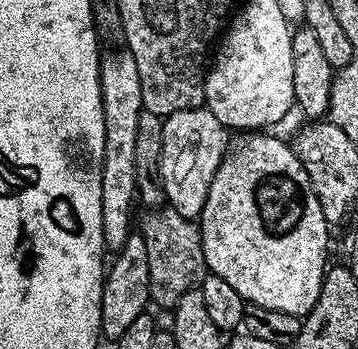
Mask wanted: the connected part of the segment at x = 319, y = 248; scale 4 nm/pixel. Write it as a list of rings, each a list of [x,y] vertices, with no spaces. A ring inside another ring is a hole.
[[[238,132],[227,141],[226,151],[220,160],[220,168],[216,168],[216,176],[212,176],[212,188],[208,188],[208,200],[204,200],[204,208],[200,215],[202,247],[204,260],[209,273],[220,276],[220,280],[232,284],[236,292],[240,292],[242,301],[260,308],[272,308],[276,312],[288,312],[305,316],[316,304],[322,287],[322,277],[328,269],[326,262],[326,229],[328,223],[320,208],[320,200],[316,200],[316,192],[312,188],[312,180],[308,180],[308,172],[304,172],[304,164],[294,155],[293,145],[289,141],[275,138],[270,132]]]

